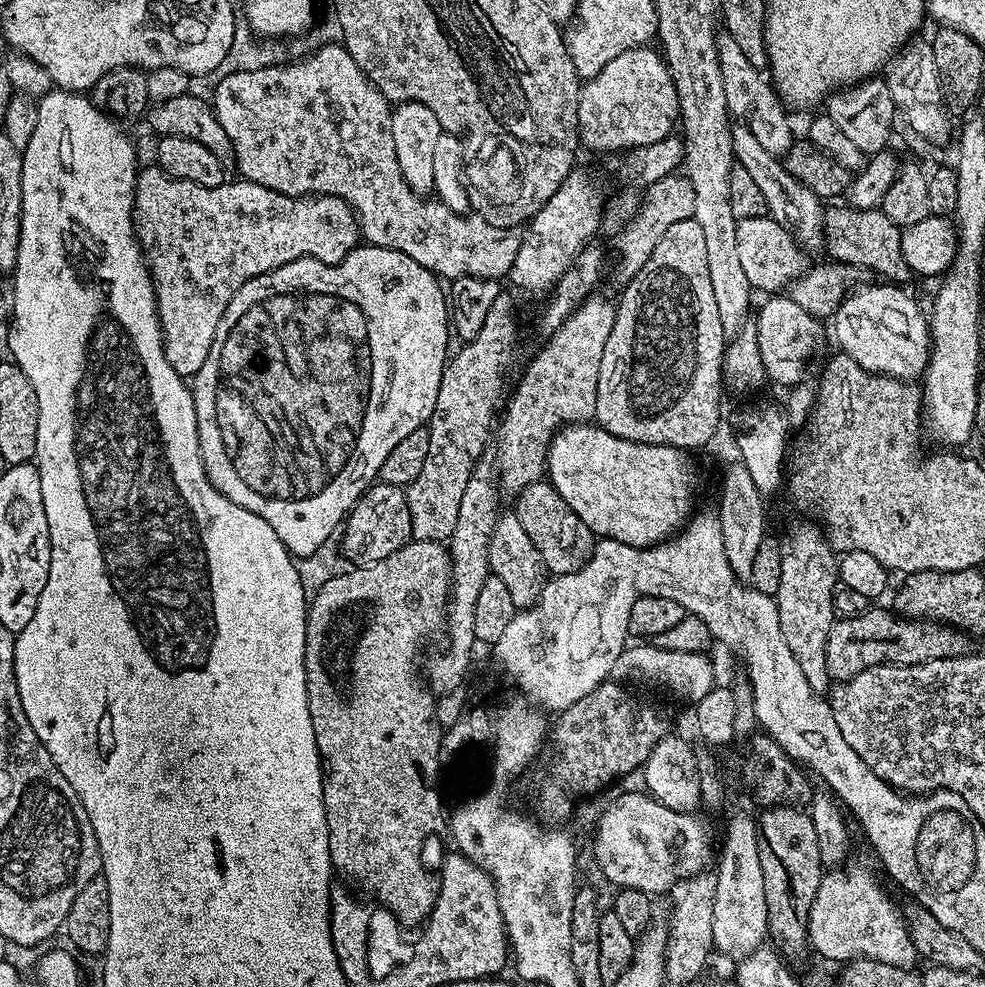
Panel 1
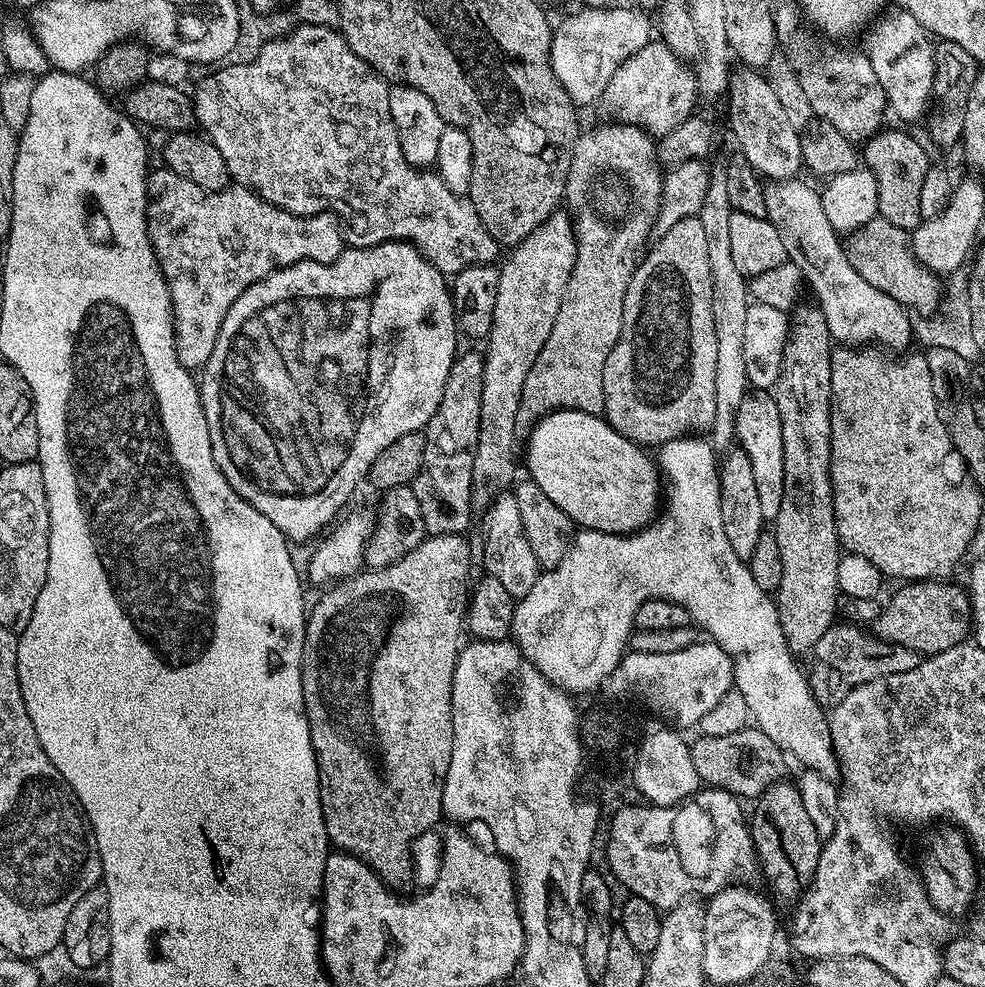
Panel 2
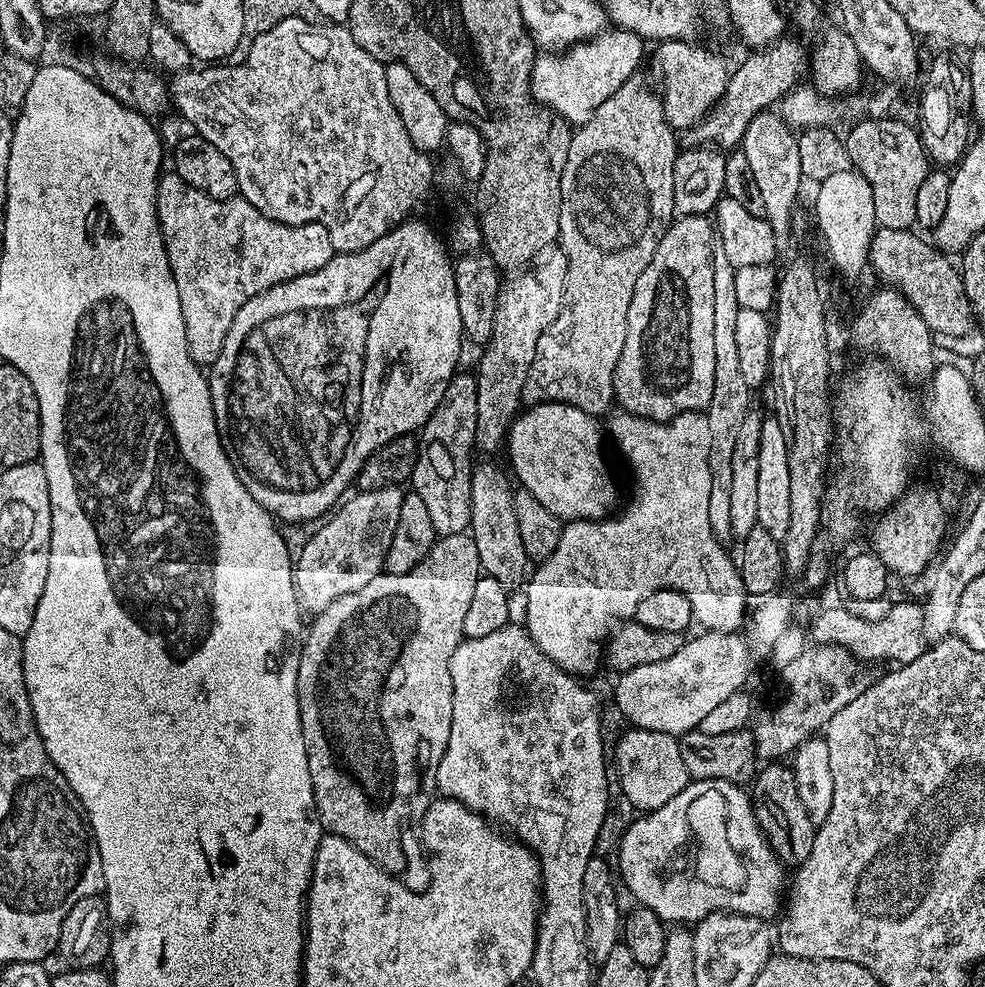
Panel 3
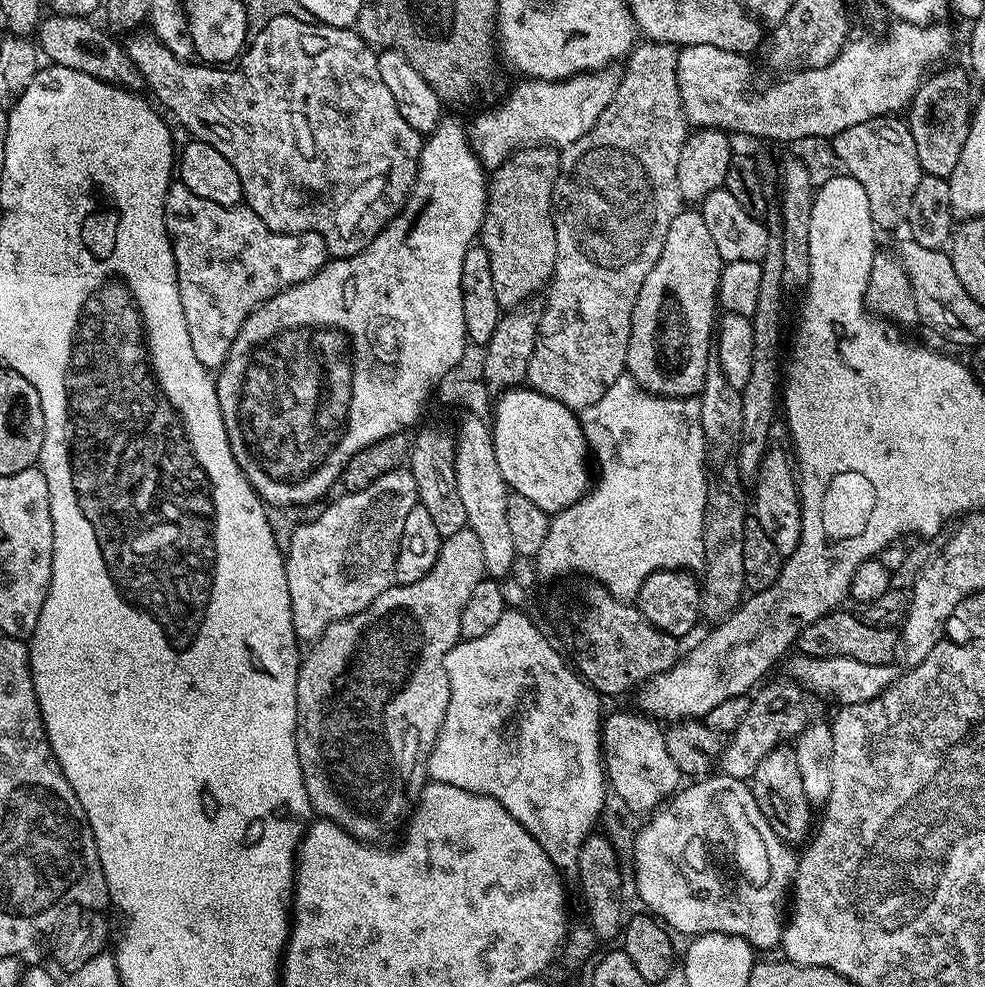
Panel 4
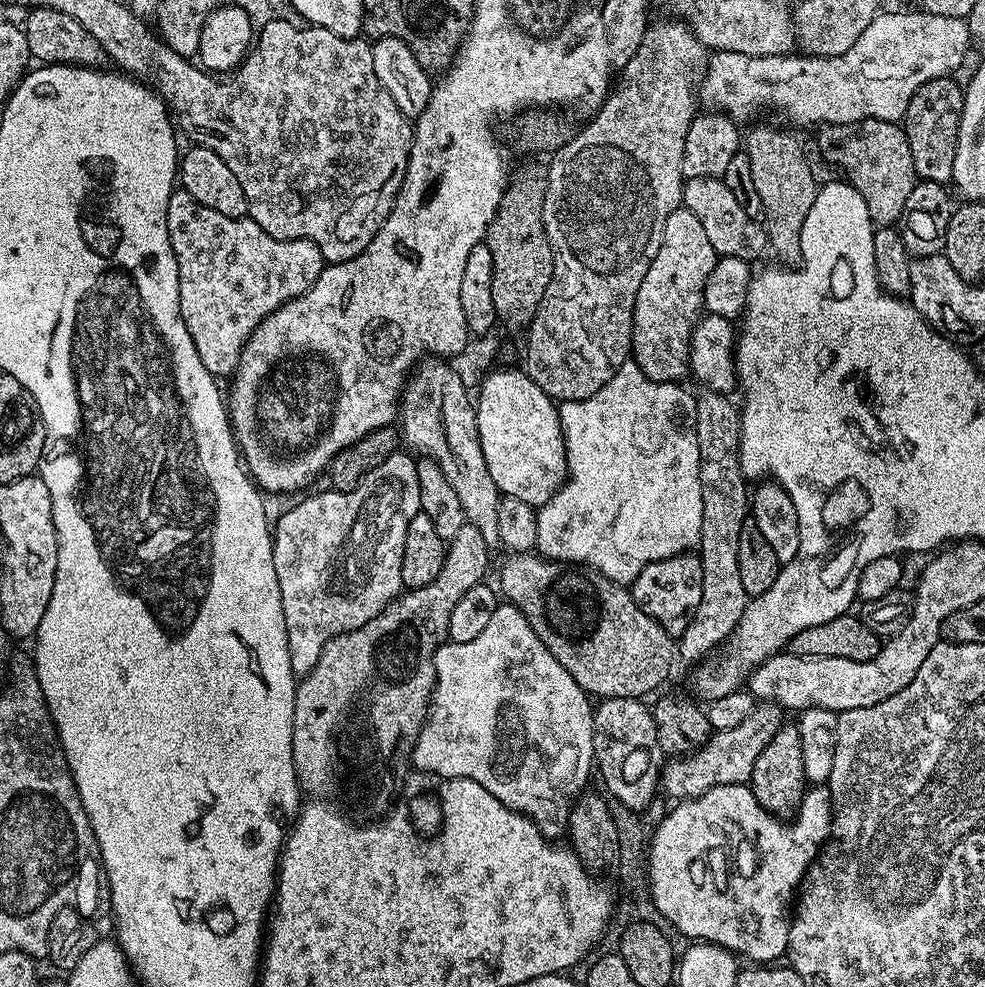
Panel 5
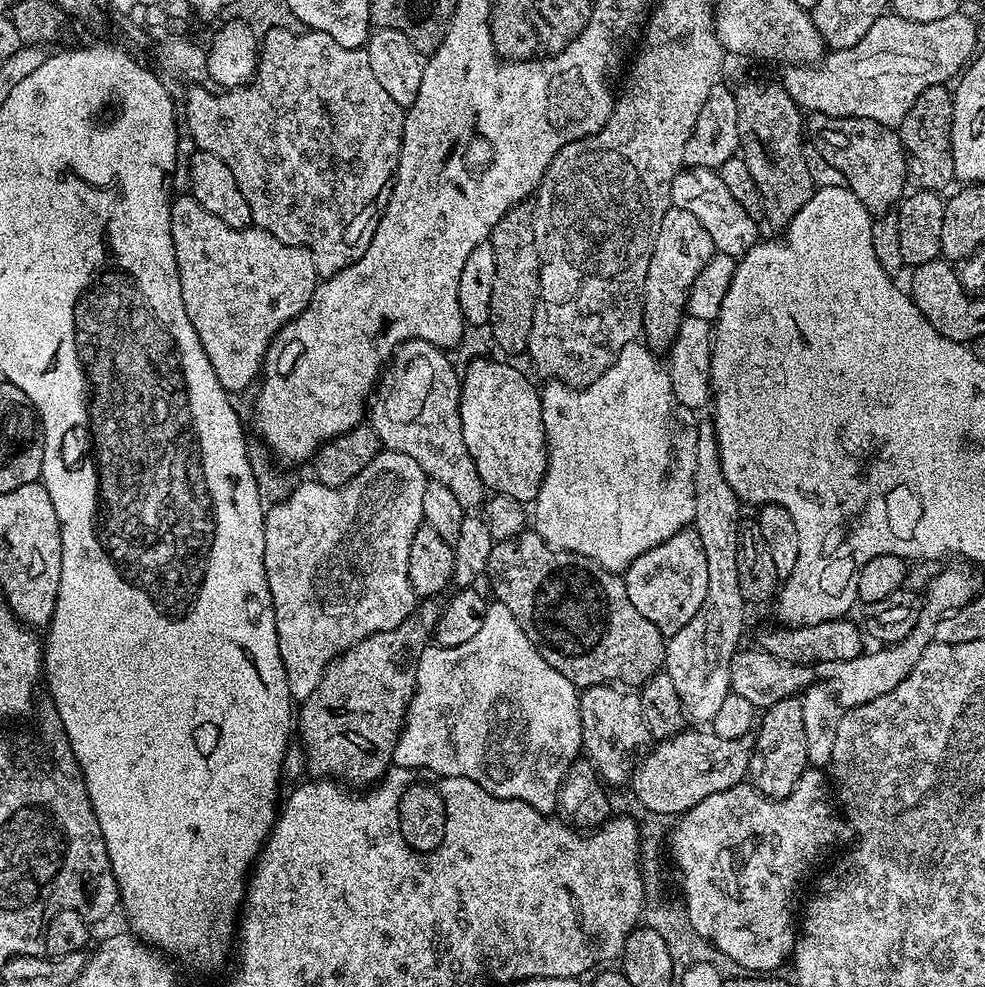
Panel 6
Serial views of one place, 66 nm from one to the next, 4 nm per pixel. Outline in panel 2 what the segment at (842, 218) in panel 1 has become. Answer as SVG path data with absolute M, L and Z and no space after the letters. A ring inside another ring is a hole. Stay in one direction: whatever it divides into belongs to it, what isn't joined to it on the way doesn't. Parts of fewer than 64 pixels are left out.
M879 216L860 225L846 240L846 251L850 266L871 286L888 294L917 317L932 316L939 310L944 284L941 277L916 260L912 252L912 241L905 229Z

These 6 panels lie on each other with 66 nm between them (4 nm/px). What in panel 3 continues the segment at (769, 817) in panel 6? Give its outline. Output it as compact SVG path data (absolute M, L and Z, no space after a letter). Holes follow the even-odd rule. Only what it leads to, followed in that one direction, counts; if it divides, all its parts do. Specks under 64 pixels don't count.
M692 780L678 794L674 794L674 798L670 798L670 802L666 802L666 806L658 806L653 812L645 812L637 815L637 817L637 820L633 824L631 821L621 834L618 851L618 859L620 858L620 868L618 864L619 879L622 884L622 879L624 879L624 884L628 887L629 894L636 899L635 903L637 905L654 910L654 914L658 914L660 920L665 922L673 920L671 923L676 926L695 926L712 912L756 916L758 919L768 922L771 921L770 918L776 911L776 915L781 911L782 892L780 896L780 887L783 884L785 887L786 884L786 876L784 880L786 868L785 865L780 863L780 859L776 856L776 851L765 840L764 832L756 821L749 793L741 785L731 784L728 780Z

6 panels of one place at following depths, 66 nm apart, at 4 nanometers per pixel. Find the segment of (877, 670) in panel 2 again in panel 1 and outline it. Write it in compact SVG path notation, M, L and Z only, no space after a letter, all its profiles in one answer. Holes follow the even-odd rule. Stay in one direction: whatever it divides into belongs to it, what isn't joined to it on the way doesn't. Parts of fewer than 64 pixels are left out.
M869 607L858 618L837 619L830 630L826 646L826 666L833 681L847 682L863 676L866 670L882 664L925 664L931 660L945 660L969 655L968 640L963 631L928 618L901 618L895 611Z

